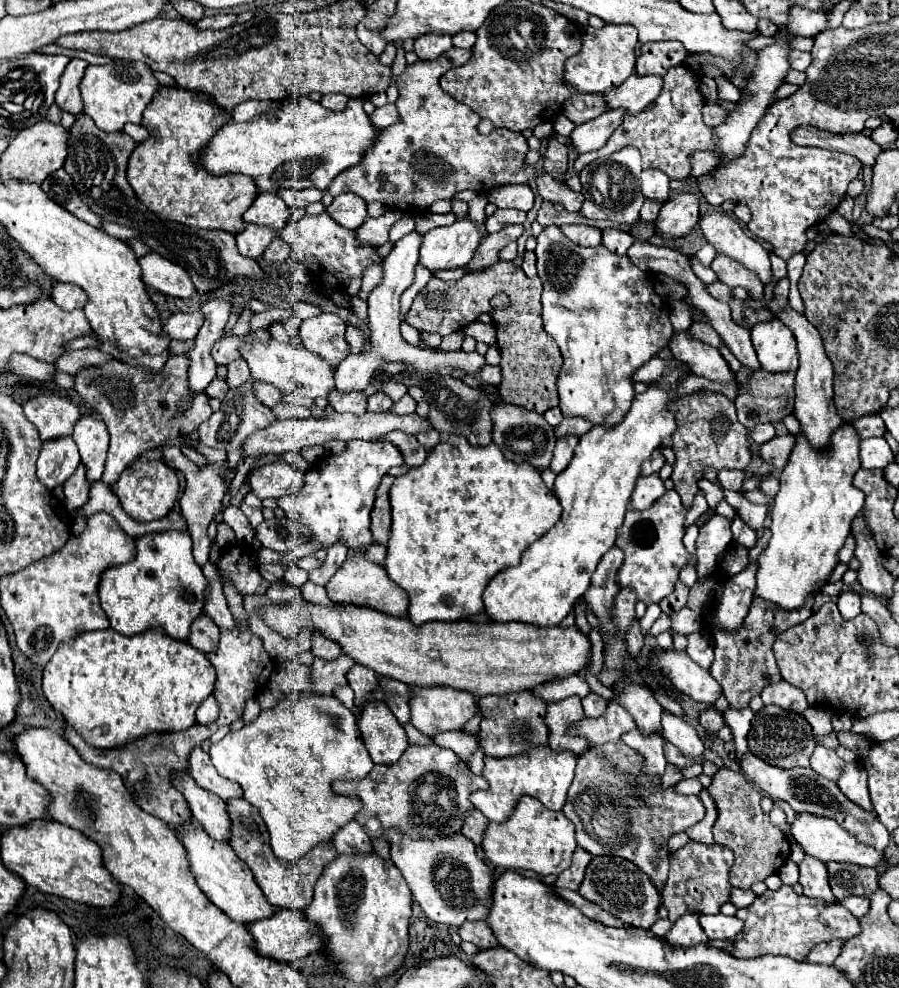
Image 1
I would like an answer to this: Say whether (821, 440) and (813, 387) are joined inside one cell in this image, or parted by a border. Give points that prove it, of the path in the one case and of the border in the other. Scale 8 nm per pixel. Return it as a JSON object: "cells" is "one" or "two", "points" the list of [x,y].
{"cells":"one","points":[[822,414]]}

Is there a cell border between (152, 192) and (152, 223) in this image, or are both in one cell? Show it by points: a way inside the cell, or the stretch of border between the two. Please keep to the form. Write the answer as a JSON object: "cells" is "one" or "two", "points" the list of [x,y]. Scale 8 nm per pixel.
{"cells":"two","points":[[137,145],[128,162],[127,177],[130,186],[138,195],[138,198],[152,212],[158,214],[160,218],[207,230]]}

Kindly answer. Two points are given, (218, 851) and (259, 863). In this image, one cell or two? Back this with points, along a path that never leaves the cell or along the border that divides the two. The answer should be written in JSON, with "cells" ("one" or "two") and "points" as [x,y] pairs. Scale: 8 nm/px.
{"cells":"two","points":[[228,841],[234,852],[240,857],[240,860],[243,860],[251,870],[254,880],[262,889],[266,900],[272,906],[275,906],[276,910]]}

